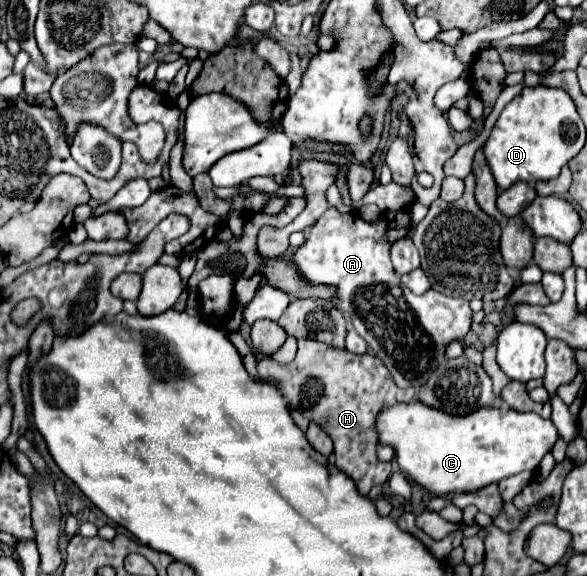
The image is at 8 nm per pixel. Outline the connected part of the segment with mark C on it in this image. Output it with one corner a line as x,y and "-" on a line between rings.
399,402
389,408
381,408
377,420
379,444
391,446
399,470
421,488
429,490
435,496
455,496
463,492
477,492
479,488
499,482
507,476
519,474
523,470
535,470
541,458
551,450
559,438
557,428
551,420
543,420
535,412
515,412
513,408
479,408
467,416
447,416
447,412
435,412
423,402

